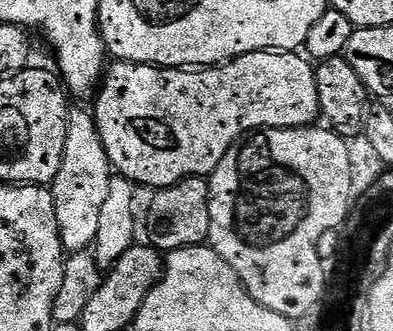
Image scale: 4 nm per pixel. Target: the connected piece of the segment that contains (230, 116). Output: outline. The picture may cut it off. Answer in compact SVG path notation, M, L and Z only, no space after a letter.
M255 53L241 55L237 61L221 64L220 69L151 69L146 63L111 62L101 80L100 94L93 100L95 103L94 107L92 106L92 114L96 125L101 130L104 149L110 158L111 168L116 169L119 176L129 179L135 185L143 183L144 186L150 187L149 189L171 187L174 183L179 183L181 179L213 175L215 167L220 165L220 161L226 156L228 149L253 132L267 127L311 126L320 115L318 94L316 93L316 81L312 77L311 64L302 63L301 58L303 59L303 56L298 53Z

